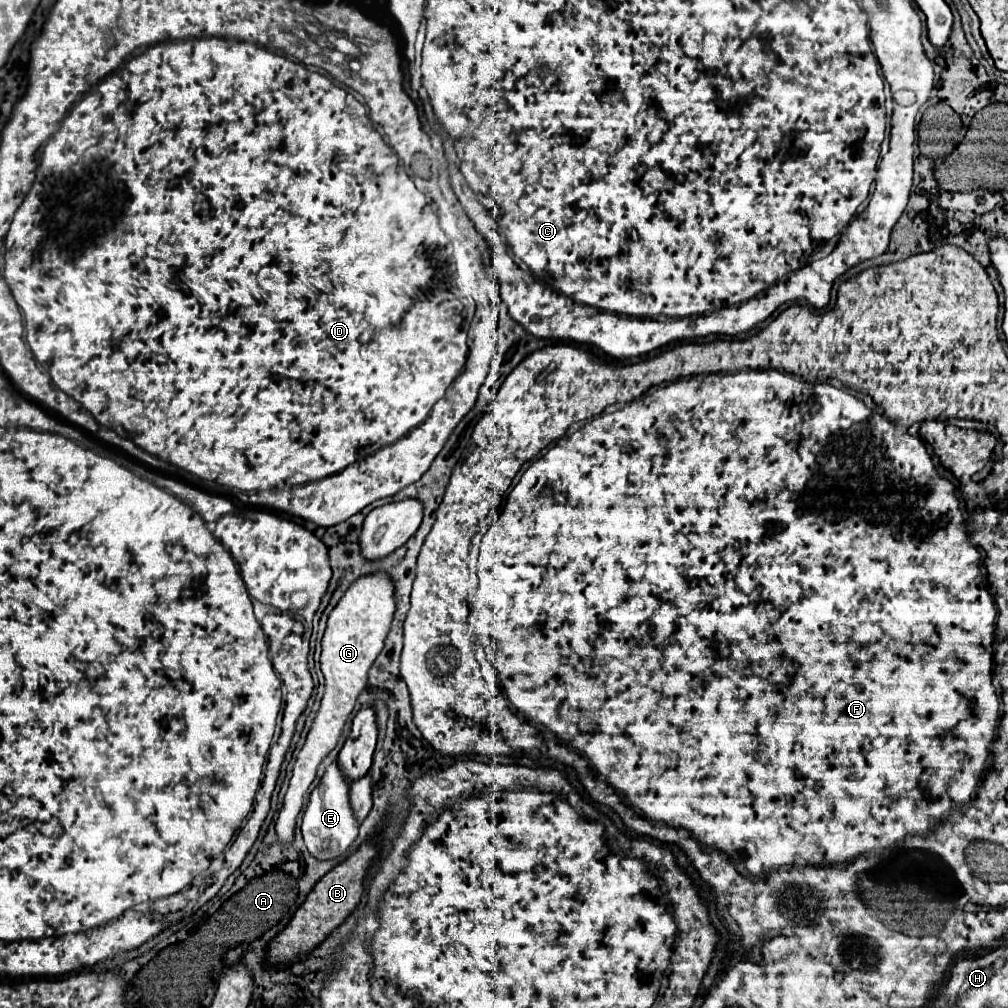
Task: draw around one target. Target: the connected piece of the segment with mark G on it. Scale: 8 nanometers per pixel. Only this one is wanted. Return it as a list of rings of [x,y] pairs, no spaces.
[[[377,572],[371,576],[359,578],[339,600],[335,610],[331,612],[327,620],[327,630],[321,640],[321,670],[325,676],[325,694],[321,698],[319,712],[311,724],[311,730],[307,734],[307,740],[303,748],[299,750],[299,756],[293,766],[293,776],[283,800],[283,808],[279,812],[275,830],[279,836],[281,844],[291,844],[293,842],[293,830],[295,830],[295,820],[297,814],[301,812],[303,806],[303,796],[311,782],[315,780],[317,766],[321,760],[335,748],[341,730],[345,726],[345,720],[353,712],[353,706],[357,702],[359,692],[367,684],[367,672],[379,652],[383,650],[385,636],[391,628],[391,620],[395,614],[395,596],[393,596],[393,584],[389,576]]]

